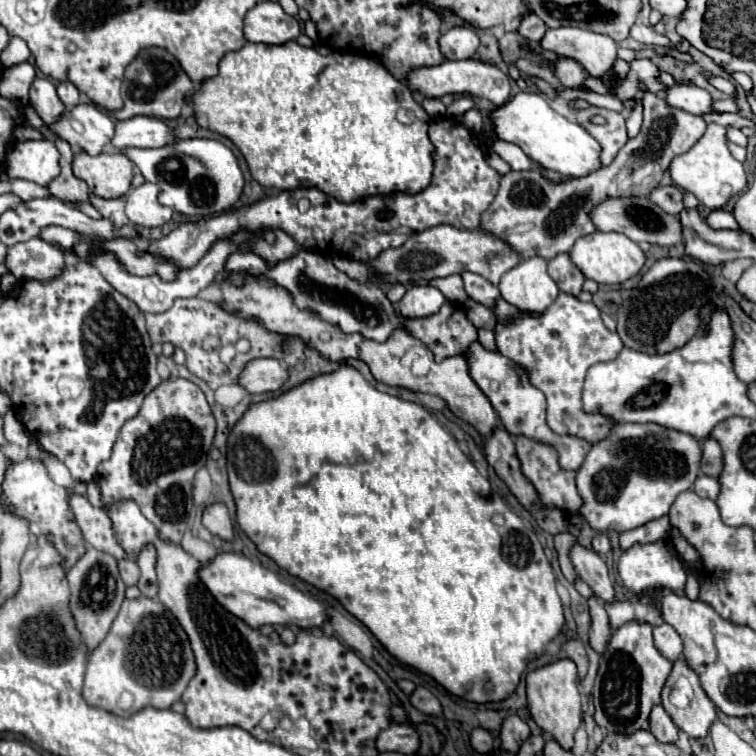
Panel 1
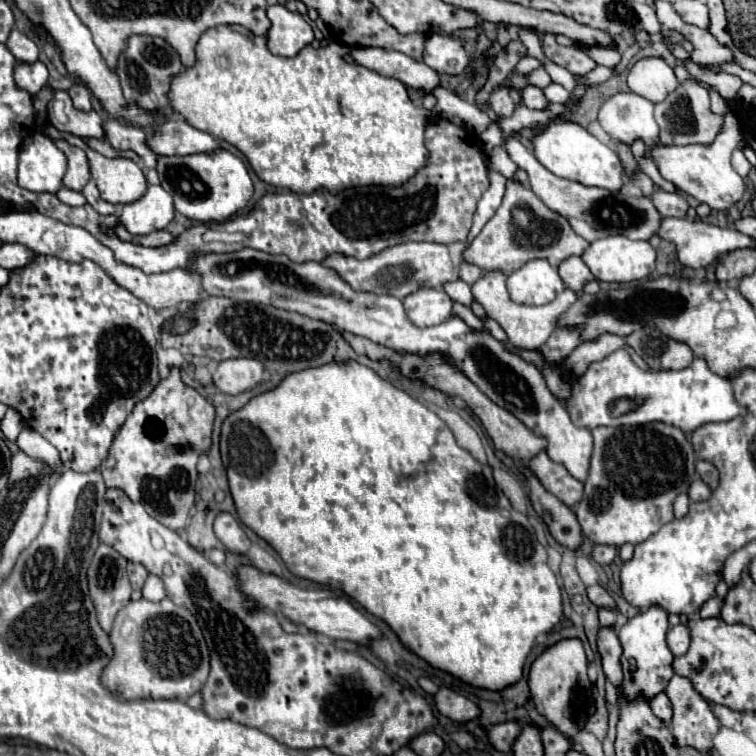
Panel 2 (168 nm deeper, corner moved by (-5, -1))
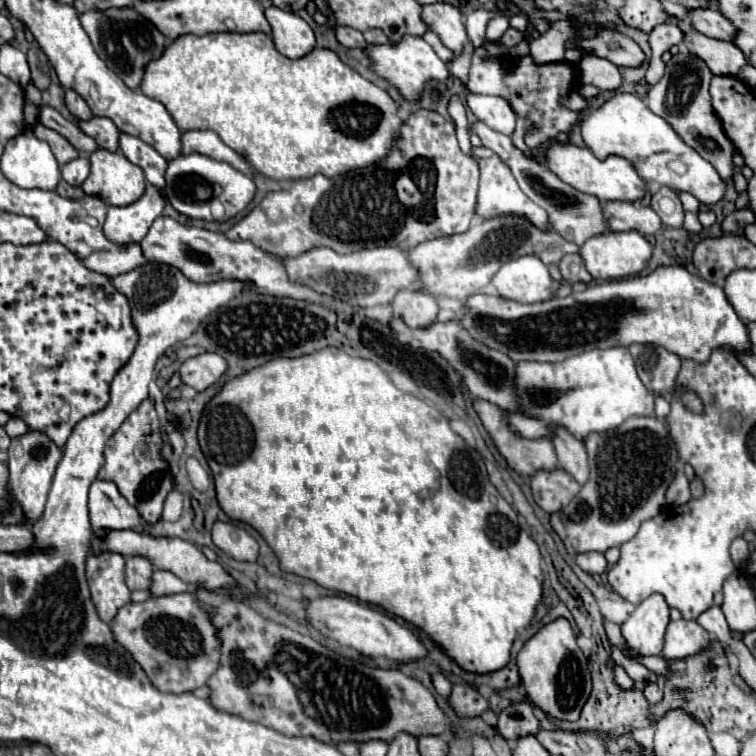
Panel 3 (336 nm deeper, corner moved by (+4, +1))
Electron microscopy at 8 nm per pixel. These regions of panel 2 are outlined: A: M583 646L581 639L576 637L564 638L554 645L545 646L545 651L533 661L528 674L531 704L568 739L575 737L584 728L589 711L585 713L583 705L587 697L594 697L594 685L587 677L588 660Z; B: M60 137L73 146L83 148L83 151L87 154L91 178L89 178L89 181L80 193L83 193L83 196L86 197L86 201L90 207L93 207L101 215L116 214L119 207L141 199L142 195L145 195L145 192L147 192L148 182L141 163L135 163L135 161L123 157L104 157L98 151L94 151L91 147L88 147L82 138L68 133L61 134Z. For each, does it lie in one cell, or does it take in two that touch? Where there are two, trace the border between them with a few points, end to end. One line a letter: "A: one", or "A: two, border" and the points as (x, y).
A: one
B: two, border (91, 177), (99, 195), (117, 208)

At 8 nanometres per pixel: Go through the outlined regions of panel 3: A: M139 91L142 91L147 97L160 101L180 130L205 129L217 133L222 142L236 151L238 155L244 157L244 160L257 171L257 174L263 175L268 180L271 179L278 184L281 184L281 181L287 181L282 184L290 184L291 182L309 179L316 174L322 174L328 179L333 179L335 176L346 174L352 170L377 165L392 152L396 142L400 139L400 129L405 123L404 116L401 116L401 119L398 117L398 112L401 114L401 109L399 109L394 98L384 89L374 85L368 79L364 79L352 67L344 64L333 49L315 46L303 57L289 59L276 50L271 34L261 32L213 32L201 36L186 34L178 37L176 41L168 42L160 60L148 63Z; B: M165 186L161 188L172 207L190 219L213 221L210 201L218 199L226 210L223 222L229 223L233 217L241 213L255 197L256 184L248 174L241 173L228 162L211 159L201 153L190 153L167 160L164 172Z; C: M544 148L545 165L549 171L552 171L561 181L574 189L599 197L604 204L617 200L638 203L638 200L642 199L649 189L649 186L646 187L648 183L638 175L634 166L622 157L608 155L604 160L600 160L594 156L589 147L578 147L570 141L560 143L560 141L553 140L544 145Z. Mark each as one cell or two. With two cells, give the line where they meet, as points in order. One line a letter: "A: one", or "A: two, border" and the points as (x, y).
A: one
B: one
C: one

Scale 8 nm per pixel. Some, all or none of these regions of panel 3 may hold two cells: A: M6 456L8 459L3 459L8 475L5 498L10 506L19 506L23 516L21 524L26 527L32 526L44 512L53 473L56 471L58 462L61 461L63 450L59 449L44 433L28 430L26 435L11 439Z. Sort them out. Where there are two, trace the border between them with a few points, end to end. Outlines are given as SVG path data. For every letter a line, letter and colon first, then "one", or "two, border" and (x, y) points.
A: one

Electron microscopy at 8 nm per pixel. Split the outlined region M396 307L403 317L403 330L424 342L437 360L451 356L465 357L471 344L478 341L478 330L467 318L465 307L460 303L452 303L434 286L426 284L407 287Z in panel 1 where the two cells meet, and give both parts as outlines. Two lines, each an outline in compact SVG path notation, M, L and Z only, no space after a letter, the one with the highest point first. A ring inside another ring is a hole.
M414 285L407 287L396 307L403 318L426 318L440 311L446 299L444 294L434 286Z
M448 299L436 314L426 318L403 318L403 323L403 330L406 330L413 338L424 342L426 347L435 354L437 360L451 356L465 357L471 344L478 341L478 330L467 318L465 307L460 303L452 303Z

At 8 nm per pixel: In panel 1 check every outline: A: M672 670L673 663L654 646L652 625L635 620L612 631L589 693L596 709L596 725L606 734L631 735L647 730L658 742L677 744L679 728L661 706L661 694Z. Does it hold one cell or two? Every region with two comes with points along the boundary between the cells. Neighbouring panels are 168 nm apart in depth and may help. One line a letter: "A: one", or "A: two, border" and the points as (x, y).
A: two, border (660, 705), (656, 704), (649, 713), (649, 730)

